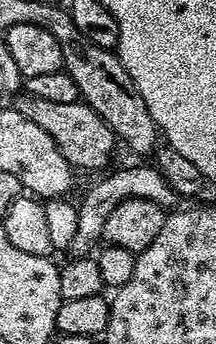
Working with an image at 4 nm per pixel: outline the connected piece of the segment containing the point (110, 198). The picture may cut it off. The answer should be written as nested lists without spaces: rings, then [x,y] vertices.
[[[148,164],[148,166],[123,166],[120,170],[114,170],[112,169],[110,172],[96,177],[99,179],[84,192],[83,199],[78,199],[79,219],[77,220],[77,232],[73,235],[73,242],[69,251],[72,258],[86,258],[100,245],[105,232],[105,220],[109,220],[113,208],[117,208],[117,204],[121,204],[121,200],[144,198],[145,200],[153,200],[153,204],[164,208],[175,208],[180,205],[180,195],[176,194],[173,187],[163,179],[158,166],[154,164]]]

